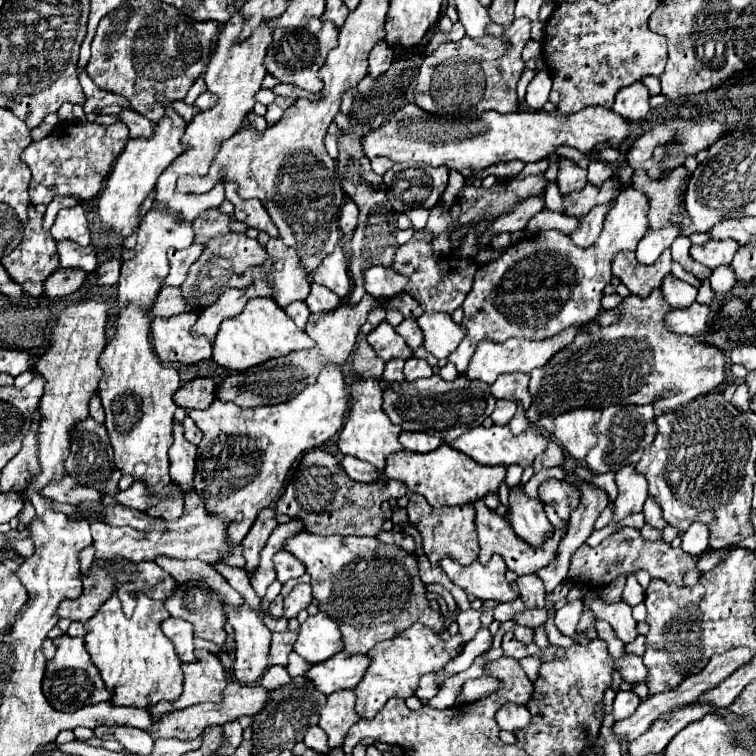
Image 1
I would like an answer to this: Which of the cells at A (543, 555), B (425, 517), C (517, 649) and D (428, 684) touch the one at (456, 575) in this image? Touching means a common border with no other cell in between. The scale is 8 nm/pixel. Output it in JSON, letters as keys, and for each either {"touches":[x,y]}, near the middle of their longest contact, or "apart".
{"A":{"touches":[495,554]},"B":{"touches":[458,561]},"C":"apart","D":"apart"}

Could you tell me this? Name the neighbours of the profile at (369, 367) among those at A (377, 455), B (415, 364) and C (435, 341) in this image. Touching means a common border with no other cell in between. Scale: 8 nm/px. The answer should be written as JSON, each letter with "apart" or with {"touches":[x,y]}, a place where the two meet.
{"A":{"touches":[367,378]},"B":"apart","C":"apart"}

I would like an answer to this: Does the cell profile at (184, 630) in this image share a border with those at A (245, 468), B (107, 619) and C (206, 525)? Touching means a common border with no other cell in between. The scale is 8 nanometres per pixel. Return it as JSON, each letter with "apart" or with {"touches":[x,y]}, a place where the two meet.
{"A":"apart","B":{"touches":[169,639]},"C":"apart"}

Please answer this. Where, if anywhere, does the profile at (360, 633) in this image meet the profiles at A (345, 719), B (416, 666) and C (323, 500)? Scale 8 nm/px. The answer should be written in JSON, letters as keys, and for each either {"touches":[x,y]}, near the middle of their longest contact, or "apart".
{"A":"apart","B":{"touches":[402,632]},"C":{"touches":[363,535]}}

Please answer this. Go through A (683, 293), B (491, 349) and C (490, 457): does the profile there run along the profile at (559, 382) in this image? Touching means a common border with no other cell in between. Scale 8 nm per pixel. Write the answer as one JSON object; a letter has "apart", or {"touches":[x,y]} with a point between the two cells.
{"A":{"touches":[665,299]},"B":{"touches":[561,349]},"C":{"touches":[534,427]}}

